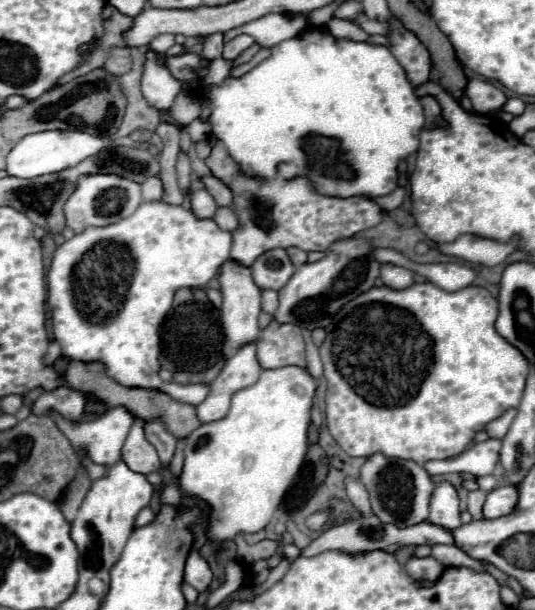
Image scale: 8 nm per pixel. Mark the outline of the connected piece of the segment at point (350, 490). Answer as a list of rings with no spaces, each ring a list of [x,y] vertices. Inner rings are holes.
[[[347,478],[345,484],[347,484],[347,496],[349,496],[349,500],[353,502],[353,506],[355,506],[361,514],[365,514],[365,516],[371,514],[369,494],[367,494],[365,486],[363,486],[359,480],[355,480],[355,478]]]

